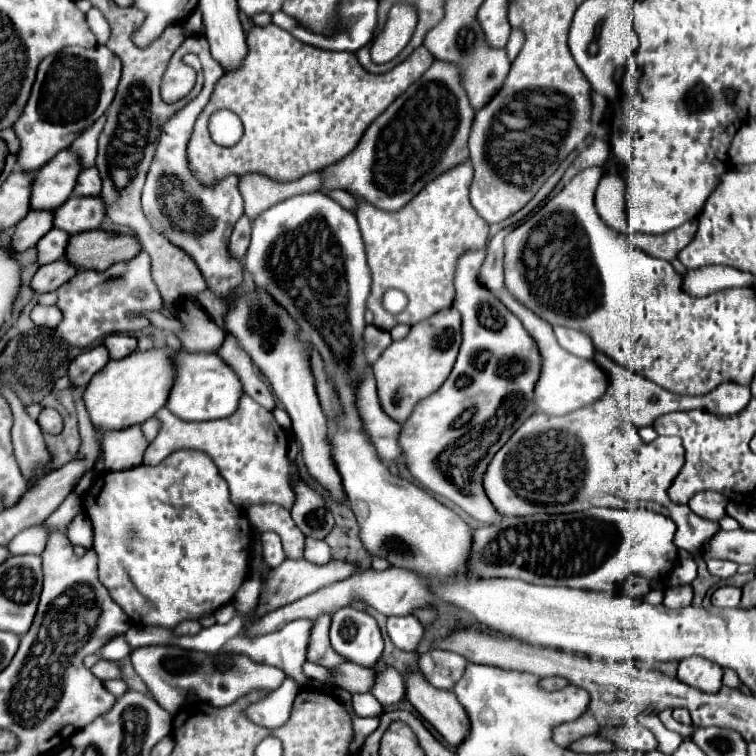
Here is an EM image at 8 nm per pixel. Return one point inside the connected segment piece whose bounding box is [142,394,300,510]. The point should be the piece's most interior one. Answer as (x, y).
(251, 451)

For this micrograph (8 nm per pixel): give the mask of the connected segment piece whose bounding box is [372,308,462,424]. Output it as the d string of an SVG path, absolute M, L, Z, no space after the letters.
M446 308L436 312L432 318L414 324L406 338L392 342L382 352L382 356L372 364L372 370L376 376L380 406L392 420L400 424L406 422L416 402L444 384L456 362L460 340L460 312L456 312L456 308Z

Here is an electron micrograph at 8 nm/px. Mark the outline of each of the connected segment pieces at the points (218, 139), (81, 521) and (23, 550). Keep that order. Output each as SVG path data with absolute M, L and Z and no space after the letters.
M228 110L214 112L210 118L210 124L208 124L208 130L210 130L212 140L220 146L232 146L242 136L240 118L236 118L234 112L228 112Z
M80 512L72 524L68 526L68 538L70 542L76 546L84 546L84 548L90 548L92 546L92 526L88 524L88 516L84 516L84 512Z
M32 526L32 528L26 528L22 530L8 546L10 554L12 556L18 556L18 554L42 554L46 546L46 530L44 526Z

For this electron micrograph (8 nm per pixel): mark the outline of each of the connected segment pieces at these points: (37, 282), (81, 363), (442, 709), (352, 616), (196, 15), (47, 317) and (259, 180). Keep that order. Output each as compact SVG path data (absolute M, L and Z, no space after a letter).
M56 260L52 264L46 264L46 266L40 266L38 272L34 274L30 286L34 292L38 294L44 294L44 292L54 292L58 290L64 282L68 282L78 270L66 262L66 260Z
M104 346L90 348L88 352L76 356L76 360L72 360L72 364L68 366L68 378L72 388L82 390L90 382L90 378L106 366L108 360L108 350Z
M412 672L406 678L406 700L450 746L456 748L468 738L468 712L464 712L452 690L432 688L420 672Z
M352 606L340 608L332 614L330 642L340 656L360 666L374 666L384 650L384 640L376 620Z
M196 10L196 12L192 12L192 16L184 22L184 26L186 26L186 32L188 34L198 34L200 32L202 22L202 16L200 10Z
M36 304L30 318L32 318L32 322L36 326L56 328L56 324L62 320L62 314L60 314L60 310L56 306L40 306L40 304Z
M248 172L248 174L240 176L240 194L246 204L244 212L250 220L254 220L256 214L264 212L272 204L282 202L284 198L290 198L290 196L302 194L302 192L314 192L320 186L322 186L322 180L316 172L306 174L292 182L278 182L278 180L272 180L268 176L256 174L256 172Z

